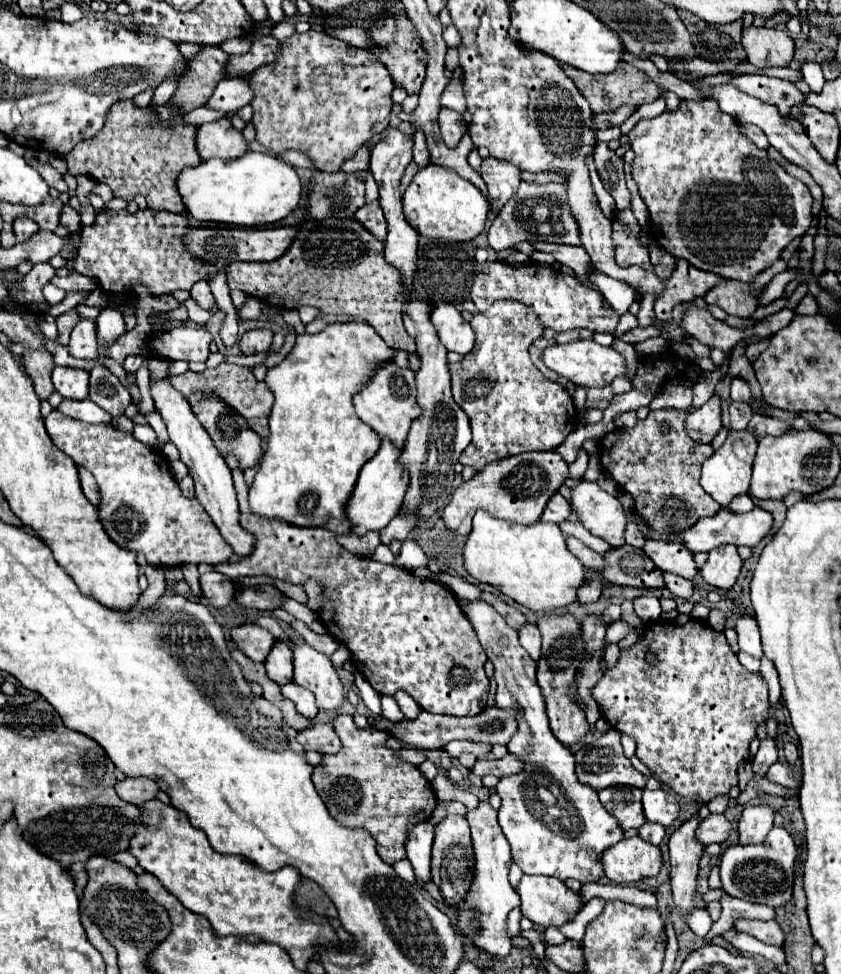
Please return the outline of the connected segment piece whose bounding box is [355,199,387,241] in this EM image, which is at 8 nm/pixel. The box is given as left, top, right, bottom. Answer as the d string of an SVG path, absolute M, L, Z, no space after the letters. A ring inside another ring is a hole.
M379 199L371 201L371 203L365 203L357 213L355 217L363 223L363 227L371 229L371 233L375 233L381 241L385 239L387 235L387 221L385 221L385 215L383 215L383 209L379 207Z

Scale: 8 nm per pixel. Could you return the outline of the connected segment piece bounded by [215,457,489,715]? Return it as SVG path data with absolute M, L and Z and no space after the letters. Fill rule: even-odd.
M227 457L225 461L233 471L241 507L241 527L255 537L255 545L253 553L249 553L247 557L239 557L239 561L235 563L221 563L215 567L215 571L231 579L269 575L273 579L289 581L299 587L303 587L303 583L309 579L317 579L317 583L321 585L317 609L321 623L327 627L329 635L333 635L339 643L345 643L345 647L351 651L355 667L379 695L395 695L397 691L405 691L421 705L421 709L429 713L477 715L483 709L483 695L489 691L489 679L483 671L487 655L483 647L479 647L475 631L471 631L471 623L467 623L467 617L463 615L451 589L447 589L439 581L415 577L413 573L397 565L379 563L373 557L351 553L337 541L337 535L329 529L303 529L291 527L289 523L279 523L279 519L255 519L251 511L247 511L249 487L243 481L243 473L237 469L237 461L233 457Z

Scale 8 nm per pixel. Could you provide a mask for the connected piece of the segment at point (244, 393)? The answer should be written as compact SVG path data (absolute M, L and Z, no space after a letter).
M221 363L219 367L215 369L205 369L203 373L193 373L193 371L187 371L183 375L169 375L167 381L183 395L183 397L189 397L189 395L195 395L195 393L203 393L203 395L213 395L213 397L219 397L221 401L225 401L231 409L235 409L241 417L245 417L245 421L249 423L249 427L261 435L261 437L267 437L269 435L269 427L267 427L267 421L269 421L269 411L271 411L271 405L273 405L273 393L271 389L267 387L265 381L257 381L253 371L249 367L241 367L241 365L233 365L233 363Z

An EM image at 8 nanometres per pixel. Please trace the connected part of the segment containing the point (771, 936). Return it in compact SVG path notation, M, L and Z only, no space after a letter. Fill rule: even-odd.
M741 919L739 923L735 923L737 931L743 931L767 945L775 945L775 947L783 947L785 945L785 933L779 927L777 921L749 921L749 919Z

